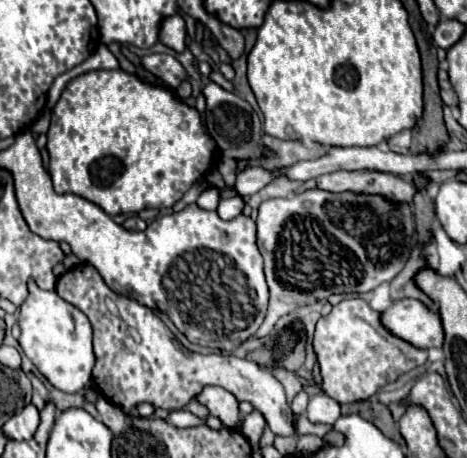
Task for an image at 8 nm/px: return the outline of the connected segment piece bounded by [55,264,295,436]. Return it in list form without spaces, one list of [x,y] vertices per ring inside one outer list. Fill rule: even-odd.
[[[79,264],[67,270],[57,280],[57,294],[79,308],[93,326],[93,350],[97,356],[93,368],[93,384],[107,400],[123,408],[135,410],[139,404],[149,402],[155,408],[179,410],[191,402],[203,386],[221,386],[231,392],[239,402],[247,400],[255,410],[263,414],[273,434],[293,434],[293,412],[285,400],[285,392],[279,380],[273,378],[269,368],[245,358],[219,356],[219,354],[195,354],[183,348],[183,344],[169,332],[161,318],[147,306],[115,294],[89,264]],[[107,302],[113,302],[119,316],[109,312]]]

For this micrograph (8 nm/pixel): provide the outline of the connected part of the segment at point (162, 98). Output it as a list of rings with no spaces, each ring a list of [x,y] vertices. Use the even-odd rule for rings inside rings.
[[[95,70],[95,72],[87,72],[77,76],[75,80],[71,80],[65,88],[65,92],[61,94],[57,106],[53,108],[53,118],[51,118],[51,128],[47,132],[47,150],[49,150],[49,174],[53,178],[53,188],[57,194],[67,194],[73,192],[81,198],[87,198],[89,202],[101,206],[109,216],[117,216],[117,214],[131,214],[131,212],[141,212],[145,208],[171,208],[177,200],[183,198],[183,194],[197,182],[203,178],[203,174],[209,170],[209,166],[213,166],[213,154],[215,154],[215,140],[207,134],[201,114],[197,108],[185,104],[183,100],[175,98],[175,94],[171,90],[165,88],[157,88],[151,84],[141,82],[137,76],[127,74],[123,70]]]

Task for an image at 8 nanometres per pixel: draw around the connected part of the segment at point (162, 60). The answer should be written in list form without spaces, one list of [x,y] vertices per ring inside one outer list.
[[[149,54],[149,56],[143,56],[141,58],[141,66],[147,72],[159,76],[169,88],[177,88],[187,78],[183,66],[169,54]]]

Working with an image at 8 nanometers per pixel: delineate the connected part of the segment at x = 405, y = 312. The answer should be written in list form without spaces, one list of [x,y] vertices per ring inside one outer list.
[[[397,300],[385,312],[381,312],[383,326],[393,336],[407,340],[415,348],[441,348],[443,328],[437,312],[427,310],[419,300]]]

